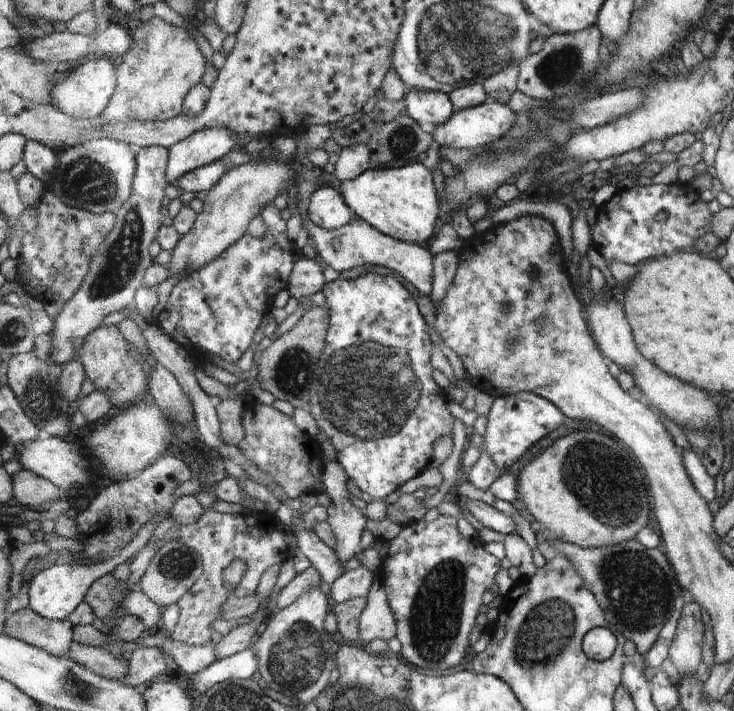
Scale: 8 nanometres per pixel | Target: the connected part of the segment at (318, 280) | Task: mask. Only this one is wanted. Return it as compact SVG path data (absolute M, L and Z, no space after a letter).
M302 258L294 264L287 290L292 297L302 300L322 291L325 284L322 266L314 259Z

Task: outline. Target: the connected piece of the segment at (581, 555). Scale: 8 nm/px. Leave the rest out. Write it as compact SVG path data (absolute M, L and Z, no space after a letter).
M635 539L599 548L581 548L567 541L554 540L552 546L570 560L581 574L582 581L600 602L608 618L609 629L620 632L624 639L636 645L637 655L646 656L654 646L664 624L674 611L674 600L685 590L677 582L677 575L661 547L648 549Z

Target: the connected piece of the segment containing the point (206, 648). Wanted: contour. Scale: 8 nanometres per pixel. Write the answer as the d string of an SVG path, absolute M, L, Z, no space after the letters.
M171 638L164 642L163 655L168 655L178 666L179 670L188 676L205 670L216 661L214 645L188 646L184 642L176 642Z

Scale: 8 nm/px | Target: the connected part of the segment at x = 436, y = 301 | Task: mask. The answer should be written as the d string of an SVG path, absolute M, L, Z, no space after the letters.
M448 250L433 256L433 292L430 294L434 308L440 306L450 284L455 280L458 269L458 253Z

